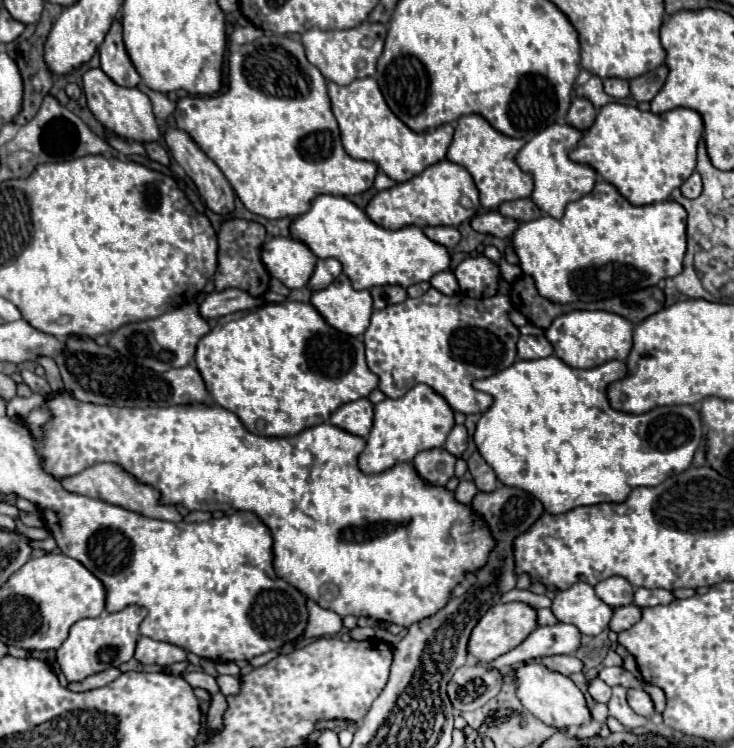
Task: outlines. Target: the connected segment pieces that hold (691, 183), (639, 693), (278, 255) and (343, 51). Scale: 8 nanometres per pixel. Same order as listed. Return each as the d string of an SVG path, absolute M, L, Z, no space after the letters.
M694 172L694 174L680 186L680 192L682 192L686 198L698 198L700 192L702 192L702 180L700 180L700 174Z
M628 690L628 704L640 716L650 718L654 714L654 702L644 690Z
M268 238L262 248L262 264L290 290L308 284L316 260L312 250L294 238Z
M362 22L360 26L348 28L348 30L326 30L324 32L320 28L310 28L302 34L306 58L322 72L326 80L332 80L340 86L346 86L356 78L374 76L376 60L384 48L384 40L386 40L384 24L374 24L374 22Z

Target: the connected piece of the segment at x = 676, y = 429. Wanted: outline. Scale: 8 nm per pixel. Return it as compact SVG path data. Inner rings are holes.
M548 356L540 360L518 360L502 372L476 380L472 386L494 398L474 432L474 444L480 456L492 466L502 484L532 492L544 504L544 510L552 514L564 514L572 508L600 502L622 502L638 486L656 486L668 476L684 472L702 440L698 412L690 406L654 408L638 416L612 410L606 400L606 386L624 376L626 364L618 360L578 370L564 364L558 356Z

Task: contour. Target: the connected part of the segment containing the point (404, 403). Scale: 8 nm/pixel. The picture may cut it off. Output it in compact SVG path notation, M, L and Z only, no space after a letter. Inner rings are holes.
M416 384L402 398L382 400L374 406L374 426L366 438L366 448L358 456L364 474L380 474L394 464L410 462L418 452L440 448L454 426L454 412L448 402L426 384Z

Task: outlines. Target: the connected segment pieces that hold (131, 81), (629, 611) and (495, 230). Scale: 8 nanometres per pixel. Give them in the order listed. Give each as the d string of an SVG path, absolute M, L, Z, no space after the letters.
M114 20L104 42L100 44L100 68L110 76L116 78L120 86L138 86L140 74L130 62L126 48L122 44L122 24Z
M630 604L630 606L616 608L612 614L612 620L610 620L610 630L620 634L620 632L632 628L638 620L640 620L640 608L638 606Z
M490 210L490 212L474 216L470 220L470 226L480 234L492 234L492 236L498 236L498 238L506 238L516 230L518 222L512 220L512 218L502 216L496 210Z

